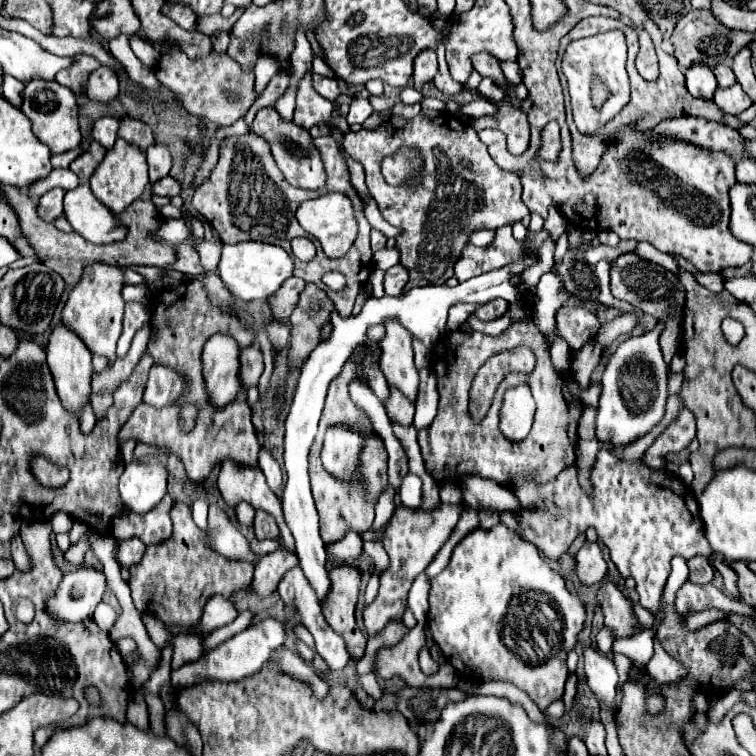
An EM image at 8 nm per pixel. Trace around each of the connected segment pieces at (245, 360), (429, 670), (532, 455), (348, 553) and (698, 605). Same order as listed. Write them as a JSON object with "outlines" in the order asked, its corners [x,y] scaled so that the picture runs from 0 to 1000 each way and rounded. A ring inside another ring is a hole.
{"outlines":[[[[341,454],[320,462],[317,467],[317,499],[323,499],[323,515],[331,509],[341,509],[341,501],[349,491],[349,478],[347,478],[347,464]]],[[[558,856],[556,864],[553,864],[553,869],[556,869],[556,885],[558,885],[561,893],[571,893],[571,890],[579,888],[579,877],[569,869],[566,856]]],[[[683,425],[659,446],[643,440],[593,438],[571,462],[569,488],[579,504],[582,536],[579,536],[579,549],[563,567],[566,581],[561,583],[553,581],[553,586],[561,604],[561,618],[566,628],[571,628],[577,636],[585,634],[606,636],[614,628],[622,628],[622,631],[651,634],[664,644],[680,644],[685,634],[722,642],[733,636],[738,626],[751,620],[751,615],[759,612],[762,607],[759,597],[765,589],[762,567],[765,567],[765,554],[770,549],[770,530],[749,515],[749,507],[733,491],[728,467],[720,462],[717,440],[706,425]],[[685,456],[701,459],[709,467],[712,478],[706,491],[701,496],[675,496],[665,501],[653,521],[648,544],[635,560],[627,560],[619,549],[619,517],[627,496],[632,493],[635,483],[646,478],[651,470],[680,462]],[[688,507],[696,507],[704,517],[704,525],[709,530],[709,552],[704,573],[693,583],[677,586],[667,581],[659,567],[659,544],[667,520]]],[[[460,702],[452,716],[447,716],[444,721],[431,721],[431,726],[434,726],[434,731],[444,734],[452,742],[466,742],[466,739],[476,737],[476,731],[479,731],[479,713],[474,705]]],[[[905,771],[894,784],[894,808],[902,813],[923,811],[934,806],[950,806],[958,811],[976,811],[984,816],[997,816],[997,803],[984,800],[984,795],[971,795],[963,787],[958,787],[952,779],[947,779],[942,771],[937,774],[921,774],[921,771]]]]}

